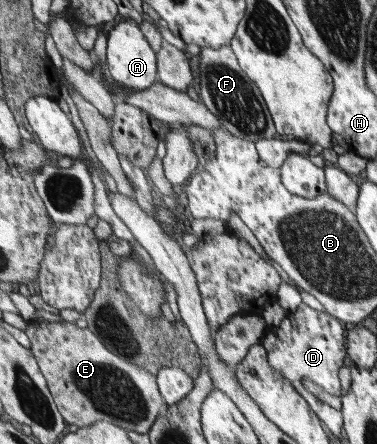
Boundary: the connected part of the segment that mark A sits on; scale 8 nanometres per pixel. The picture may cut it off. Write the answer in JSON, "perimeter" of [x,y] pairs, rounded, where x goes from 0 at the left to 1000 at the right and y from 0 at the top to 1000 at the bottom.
{"perimeter":[[[350,41],[318,47],[284,77],[284,153],[297,180],[342,205],[387,203],[419,185],[419,128],[374,54]]]}

